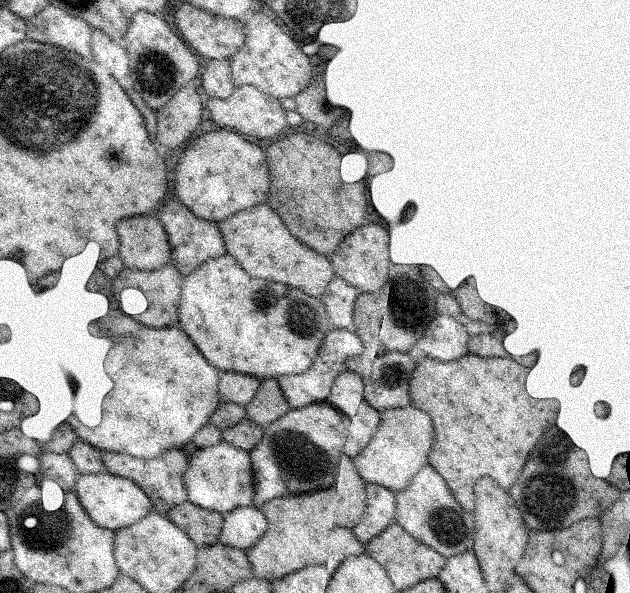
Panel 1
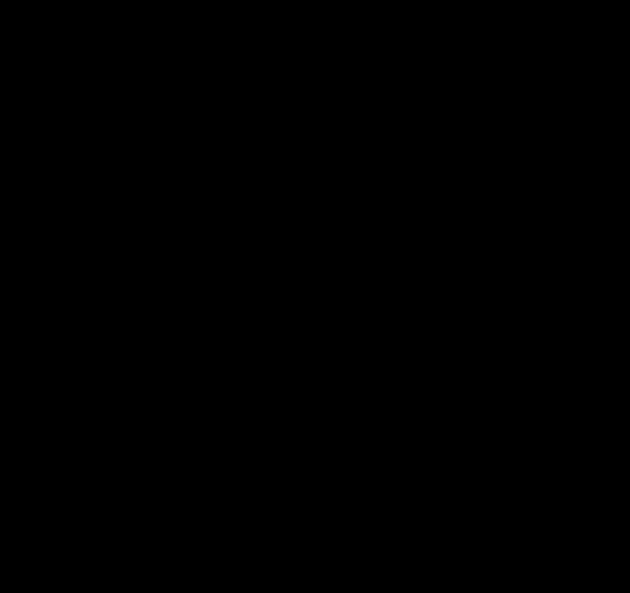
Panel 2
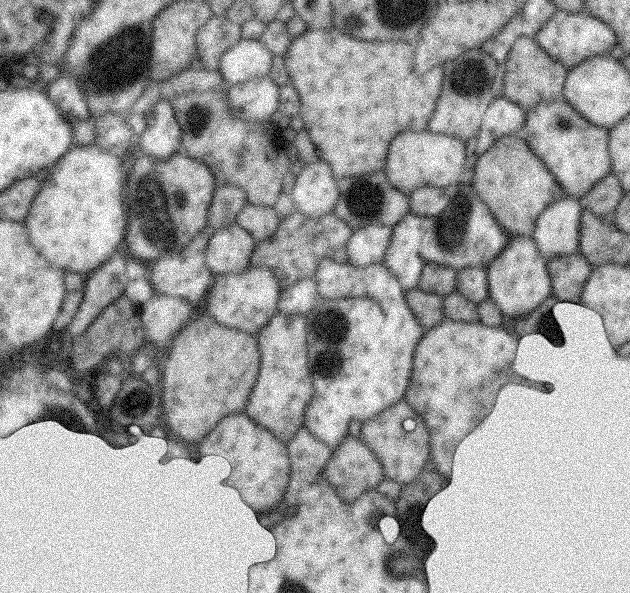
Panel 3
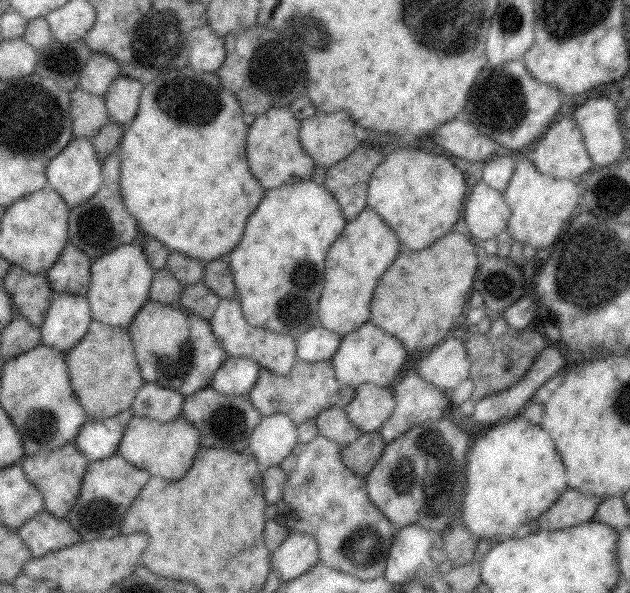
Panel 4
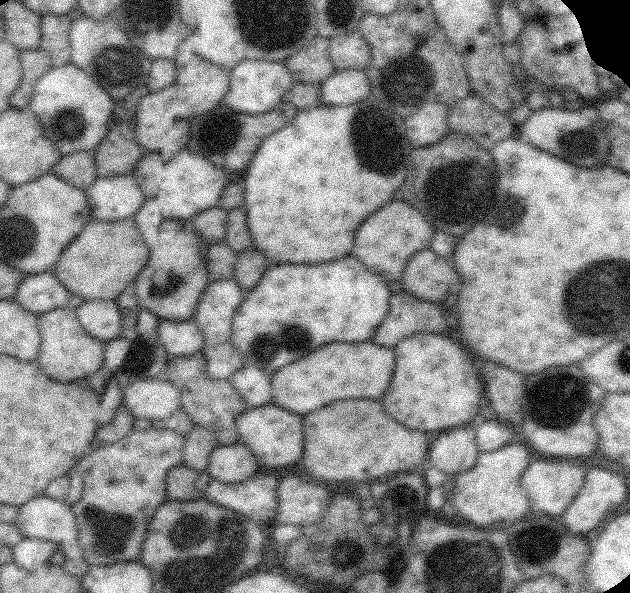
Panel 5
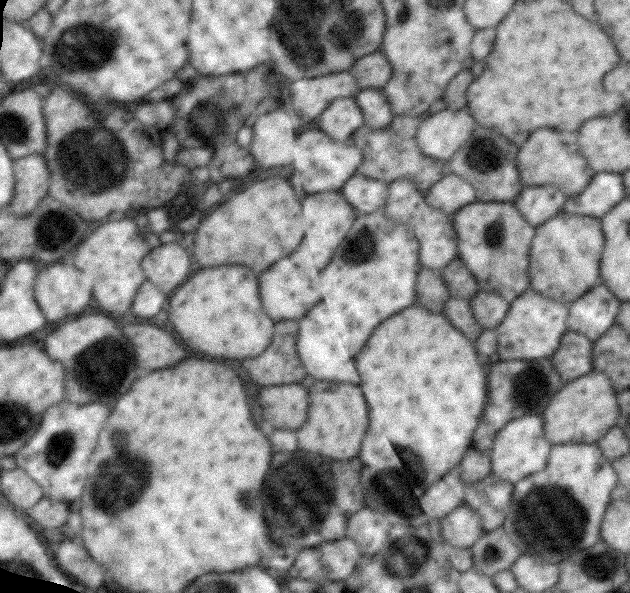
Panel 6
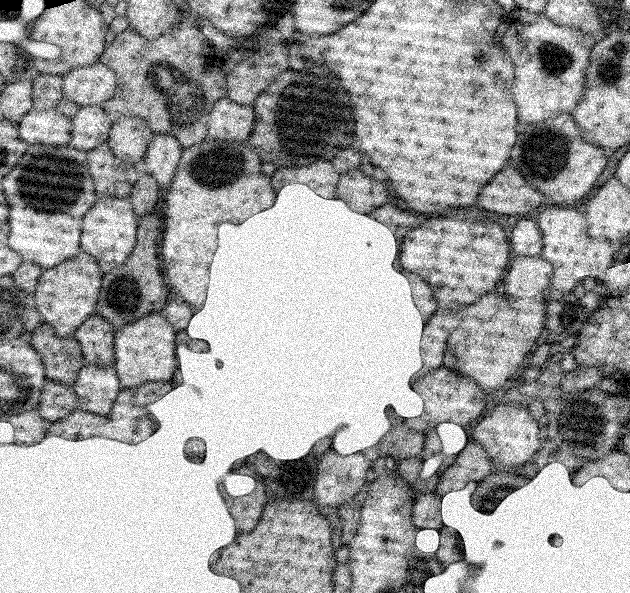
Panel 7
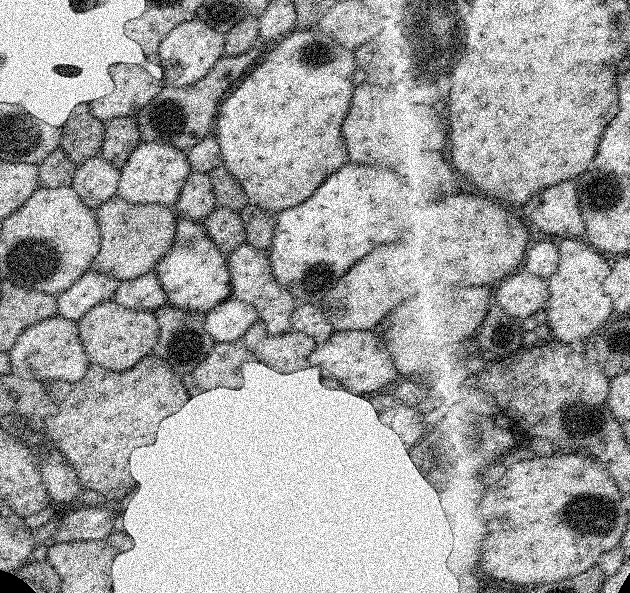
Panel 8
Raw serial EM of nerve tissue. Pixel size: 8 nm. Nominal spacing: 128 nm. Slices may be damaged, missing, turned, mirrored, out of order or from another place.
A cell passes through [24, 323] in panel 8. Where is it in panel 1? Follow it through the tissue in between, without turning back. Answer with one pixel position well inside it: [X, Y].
[407, 561]

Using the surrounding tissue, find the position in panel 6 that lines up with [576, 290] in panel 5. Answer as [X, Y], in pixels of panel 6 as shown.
[152, 471]

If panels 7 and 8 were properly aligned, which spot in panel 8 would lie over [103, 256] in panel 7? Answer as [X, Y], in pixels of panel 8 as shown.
[171, 69]

